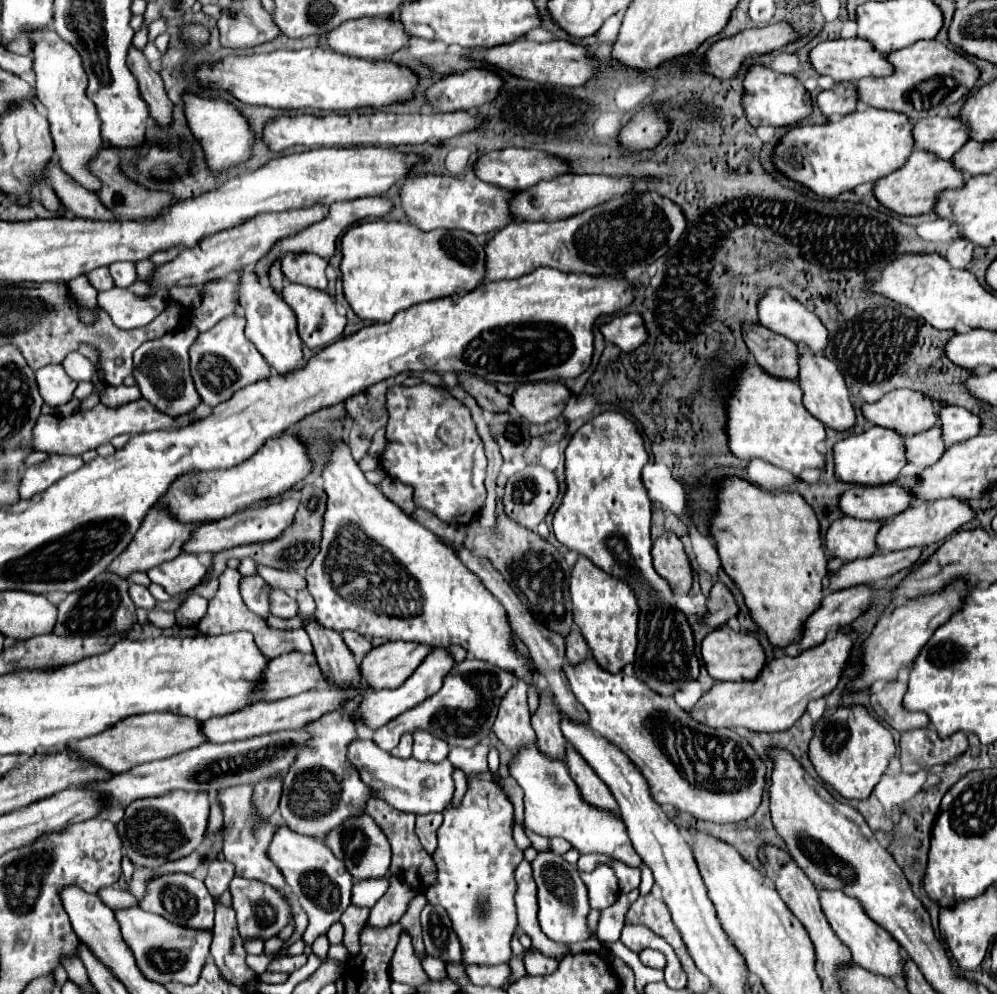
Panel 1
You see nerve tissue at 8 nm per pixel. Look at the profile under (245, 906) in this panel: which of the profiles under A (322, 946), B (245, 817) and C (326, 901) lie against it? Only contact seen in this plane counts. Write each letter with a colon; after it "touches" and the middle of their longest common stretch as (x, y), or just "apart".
A: apart
B: touches (261, 882)
C: touches (290, 896)

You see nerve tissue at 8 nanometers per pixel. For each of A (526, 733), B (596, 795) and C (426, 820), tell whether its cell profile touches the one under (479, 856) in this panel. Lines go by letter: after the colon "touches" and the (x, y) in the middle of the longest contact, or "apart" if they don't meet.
A: apart
B: apart
C: touches (437, 835)

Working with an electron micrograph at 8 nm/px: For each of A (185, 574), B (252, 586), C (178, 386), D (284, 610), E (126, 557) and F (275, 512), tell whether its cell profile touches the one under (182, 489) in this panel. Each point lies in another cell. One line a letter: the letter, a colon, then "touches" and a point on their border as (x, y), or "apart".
A: apart
B: apart
C: apart
D: apart
E: touches (175, 517)
F: touches (224, 517)

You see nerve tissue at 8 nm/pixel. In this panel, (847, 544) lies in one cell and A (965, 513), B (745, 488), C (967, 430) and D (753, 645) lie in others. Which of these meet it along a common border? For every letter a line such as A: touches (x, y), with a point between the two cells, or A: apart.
A: touches (876, 535)
B: touches (825, 548)
C: apart
D: apart

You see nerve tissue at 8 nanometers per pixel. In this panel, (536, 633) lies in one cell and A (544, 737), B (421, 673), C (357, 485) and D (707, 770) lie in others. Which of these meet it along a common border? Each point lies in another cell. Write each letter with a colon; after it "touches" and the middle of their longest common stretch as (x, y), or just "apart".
A: touches (555, 701)
B: apart
C: touches (485, 587)
D: touches (575, 695)

